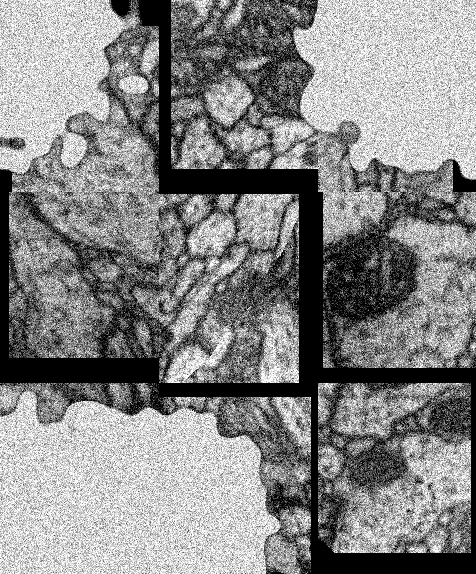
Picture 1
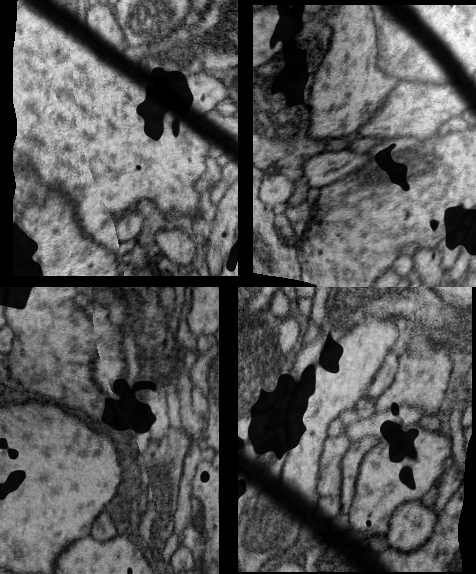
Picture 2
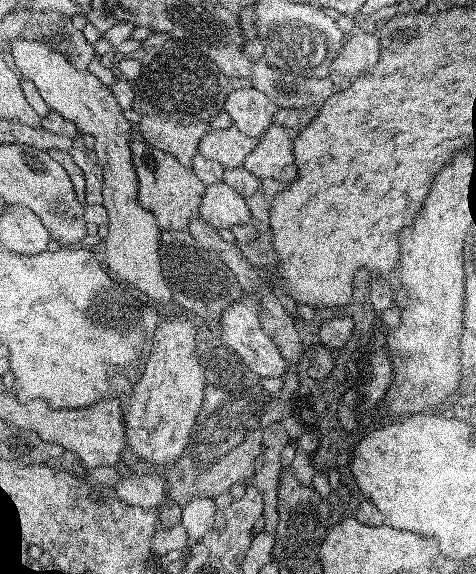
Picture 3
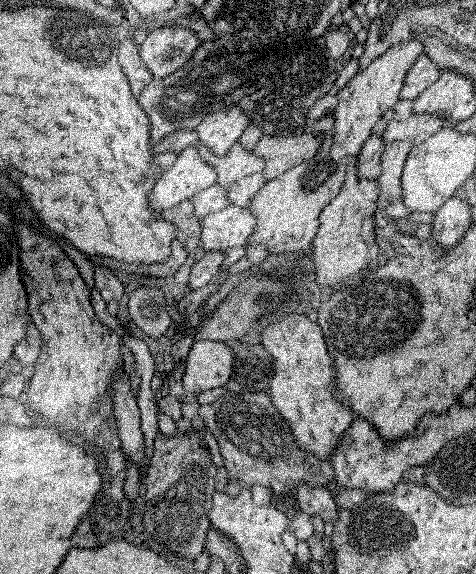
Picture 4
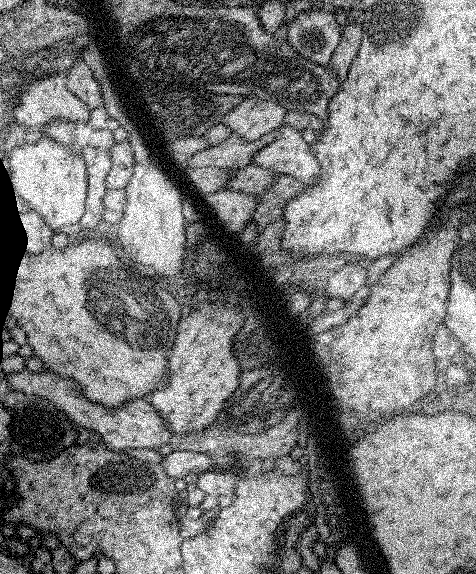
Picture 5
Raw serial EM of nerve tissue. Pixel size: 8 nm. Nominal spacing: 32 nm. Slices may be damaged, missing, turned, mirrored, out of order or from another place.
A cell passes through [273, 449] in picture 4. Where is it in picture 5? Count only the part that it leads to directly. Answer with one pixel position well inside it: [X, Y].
[253, 428]

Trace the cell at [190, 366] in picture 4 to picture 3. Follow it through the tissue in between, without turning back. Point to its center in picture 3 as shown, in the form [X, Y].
[241, 333]

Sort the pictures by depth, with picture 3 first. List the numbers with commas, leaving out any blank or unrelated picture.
3, 2, 1, 5, 4

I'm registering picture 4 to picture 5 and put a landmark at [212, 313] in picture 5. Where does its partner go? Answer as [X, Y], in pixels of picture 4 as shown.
[289, 328]

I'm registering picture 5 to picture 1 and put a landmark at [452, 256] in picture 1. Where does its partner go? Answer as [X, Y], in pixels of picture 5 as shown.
[50, 276]

